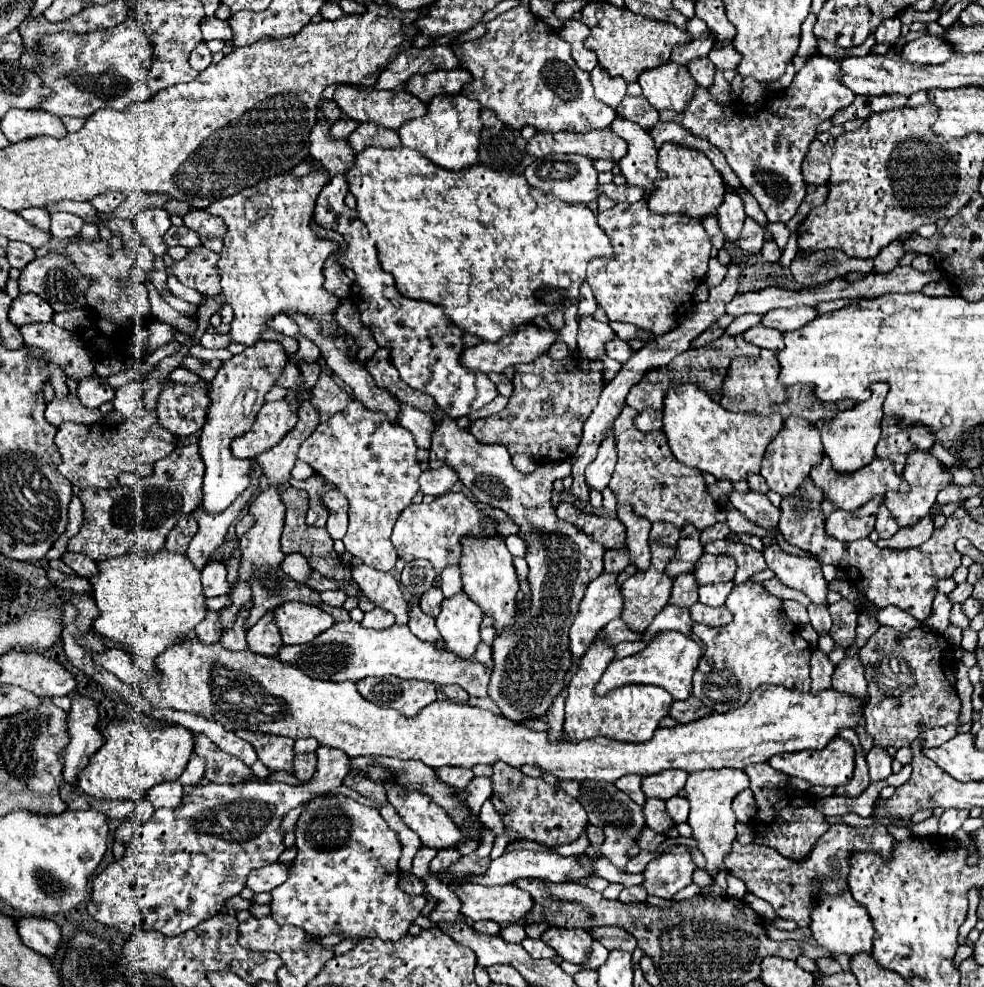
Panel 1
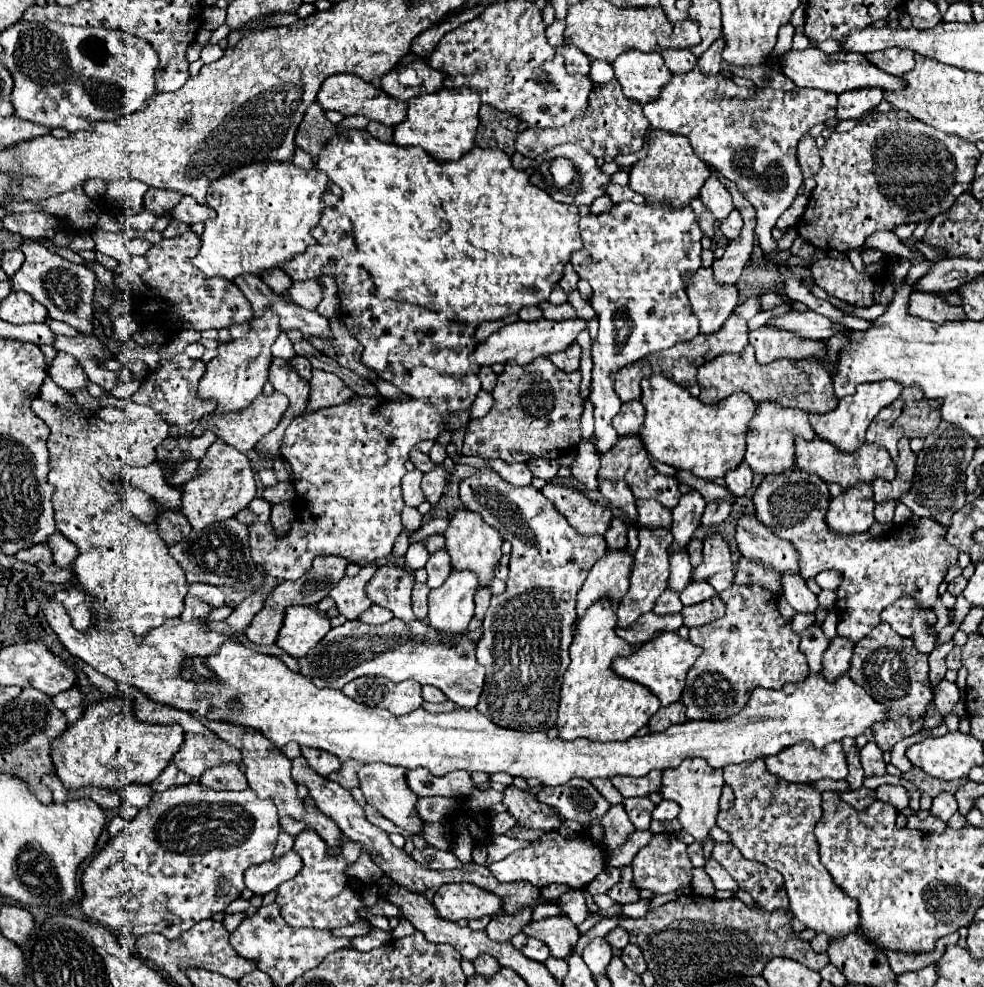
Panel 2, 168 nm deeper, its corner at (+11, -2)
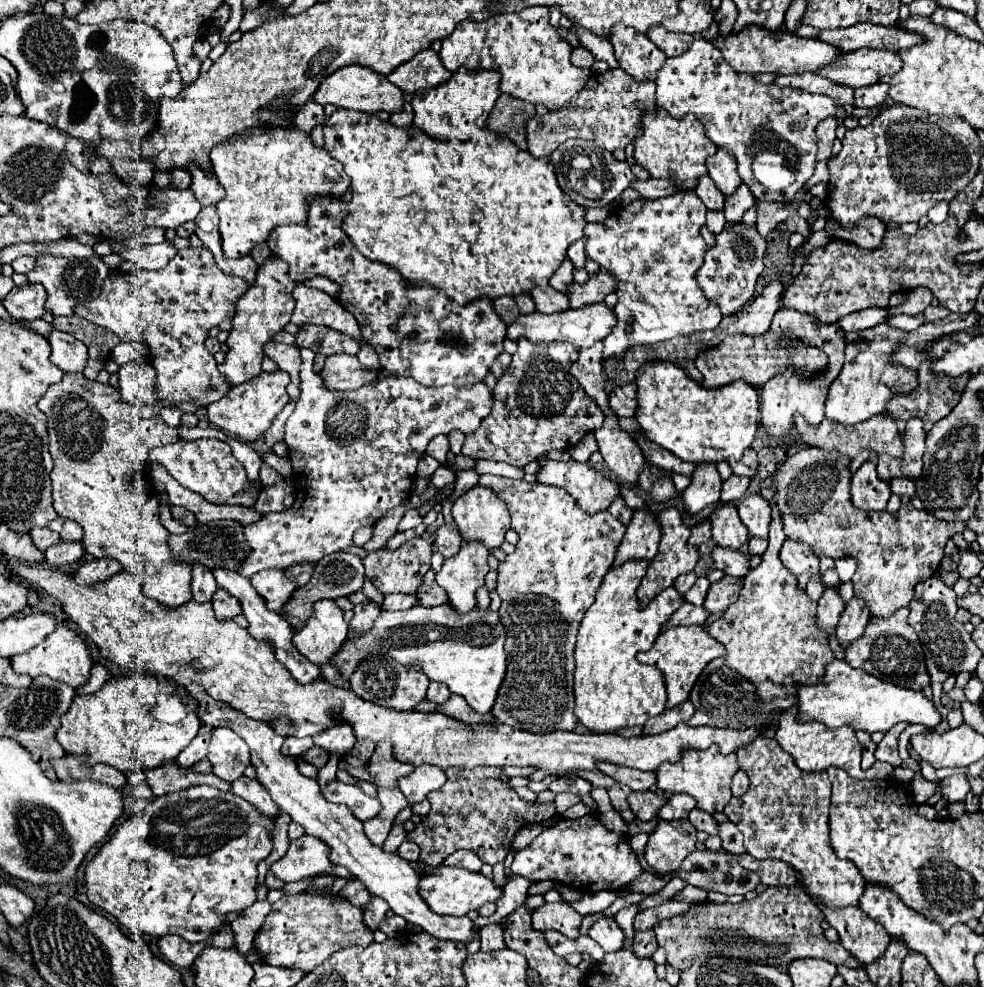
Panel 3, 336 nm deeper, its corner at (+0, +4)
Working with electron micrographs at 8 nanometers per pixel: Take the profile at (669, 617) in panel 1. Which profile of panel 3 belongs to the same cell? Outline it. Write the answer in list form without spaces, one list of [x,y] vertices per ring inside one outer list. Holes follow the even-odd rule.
[[[691,571],[691,573],[685,573],[685,575],[679,575],[677,579],[675,579],[675,589],[681,593],[681,595],[685,595],[691,587],[693,587],[693,583],[697,581],[697,575]]]

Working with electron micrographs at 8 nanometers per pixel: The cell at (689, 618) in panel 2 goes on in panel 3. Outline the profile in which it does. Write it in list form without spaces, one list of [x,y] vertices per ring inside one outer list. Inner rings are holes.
[[[725,575],[717,583],[711,583],[705,605],[703,605],[705,611],[707,613],[725,611],[733,601],[737,601],[741,587],[743,587],[743,579],[741,577],[729,577],[729,575]]]

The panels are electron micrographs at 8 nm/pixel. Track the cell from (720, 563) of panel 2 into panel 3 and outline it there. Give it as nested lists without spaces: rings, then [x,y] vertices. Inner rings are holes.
[[[735,503],[717,505],[711,513],[711,525],[713,525],[713,541],[721,547],[739,549],[749,537],[745,525],[737,515]]]

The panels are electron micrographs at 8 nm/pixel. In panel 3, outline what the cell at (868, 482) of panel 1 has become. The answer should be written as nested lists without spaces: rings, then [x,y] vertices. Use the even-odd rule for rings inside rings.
[[[795,415],[795,429],[801,435],[801,441],[809,447],[819,447],[825,451],[839,451],[843,455],[855,457],[859,451],[869,449],[871,453],[889,453],[893,457],[903,455],[903,441],[901,433],[895,425],[895,419],[885,415],[877,415],[877,419],[869,419],[869,423],[859,423],[857,427],[841,427],[841,423],[833,423],[831,419],[823,419],[817,427],[811,427],[801,415]]]

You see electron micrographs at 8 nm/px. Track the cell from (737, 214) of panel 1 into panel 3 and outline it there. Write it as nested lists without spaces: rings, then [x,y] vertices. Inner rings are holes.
[[[717,149],[717,153],[707,159],[707,175],[725,195],[731,195],[741,183],[735,159],[727,155],[725,149]]]

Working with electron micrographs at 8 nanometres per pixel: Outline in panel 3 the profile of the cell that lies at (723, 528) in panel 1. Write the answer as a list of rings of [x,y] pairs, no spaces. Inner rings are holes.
[[[731,475],[731,477],[723,483],[721,503],[739,501],[741,497],[745,497],[745,495],[747,495],[747,487],[749,487],[749,483],[751,483],[749,477],[737,477],[737,475]]]

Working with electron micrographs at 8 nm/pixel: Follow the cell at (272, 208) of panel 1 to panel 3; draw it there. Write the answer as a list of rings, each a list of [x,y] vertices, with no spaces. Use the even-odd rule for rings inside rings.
[[[259,127],[257,131],[245,131],[245,135],[237,135],[237,139],[213,147],[209,159],[213,173],[225,189],[225,197],[215,207],[227,259],[249,255],[251,247],[267,241],[271,229],[277,225],[305,223],[307,199],[311,195],[339,199],[349,187],[349,177],[343,165],[333,159],[325,147],[317,147],[309,133],[297,131],[297,127]]]

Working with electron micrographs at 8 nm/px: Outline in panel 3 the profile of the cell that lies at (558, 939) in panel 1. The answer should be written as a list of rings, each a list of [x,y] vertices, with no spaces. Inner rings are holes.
[[[565,901],[559,903],[545,903],[533,911],[533,927],[537,931],[549,931],[555,929],[569,939],[579,937],[579,925],[581,925],[581,915]]]

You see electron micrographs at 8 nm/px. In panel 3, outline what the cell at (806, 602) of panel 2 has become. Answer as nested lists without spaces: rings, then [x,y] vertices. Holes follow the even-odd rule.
[[[787,539],[781,545],[779,559],[785,563],[785,567],[793,575],[803,575],[803,573],[815,575],[815,573],[819,573],[819,559],[813,555],[813,551],[809,551],[809,545],[805,545],[801,541]]]

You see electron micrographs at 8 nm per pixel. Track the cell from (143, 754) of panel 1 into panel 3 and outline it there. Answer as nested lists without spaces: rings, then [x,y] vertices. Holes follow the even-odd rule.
[[[131,673],[127,677],[109,679],[93,695],[75,695],[69,711],[61,717],[61,727],[57,731],[57,741],[67,753],[89,755],[91,765],[105,763],[121,773],[131,773],[135,769],[155,769],[167,759],[175,759],[197,735],[201,719],[197,717],[197,701],[191,695],[183,695],[171,683],[161,683],[151,673]]]

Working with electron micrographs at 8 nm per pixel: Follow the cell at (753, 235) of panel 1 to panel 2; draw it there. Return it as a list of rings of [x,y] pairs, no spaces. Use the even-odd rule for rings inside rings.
[[[734,209],[734,211],[726,217],[726,221],[722,221],[720,229],[722,229],[722,233],[724,233],[728,239],[738,239],[738,237],[740,237],[740,231],[742,231],[742,217],[740,217],[740,213]]]

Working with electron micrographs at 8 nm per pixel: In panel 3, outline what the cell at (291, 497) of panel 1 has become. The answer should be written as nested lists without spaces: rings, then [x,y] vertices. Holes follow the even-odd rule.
[[[267,463],[261,465],[261,481],[263,485],[275,485],[279,481],[283,481],[283,475],[279,475],[275,469],[271,469]]]

